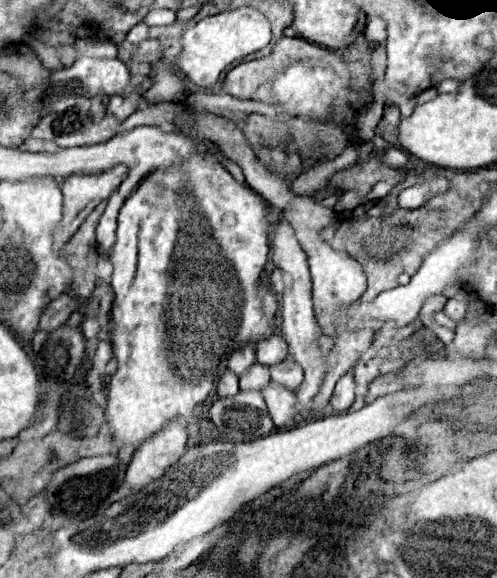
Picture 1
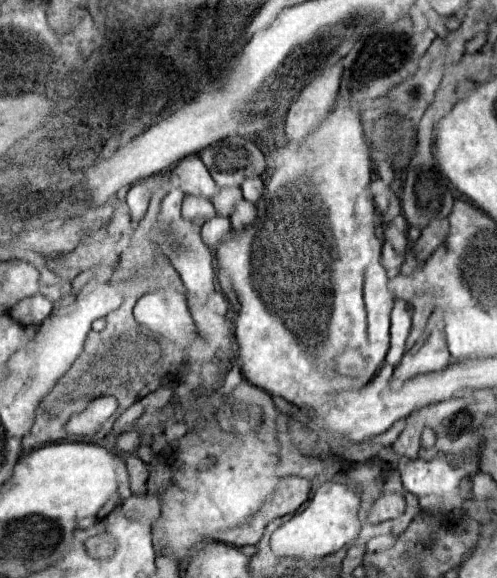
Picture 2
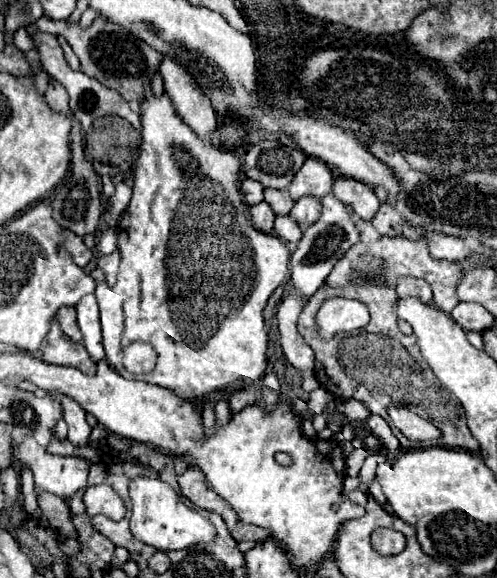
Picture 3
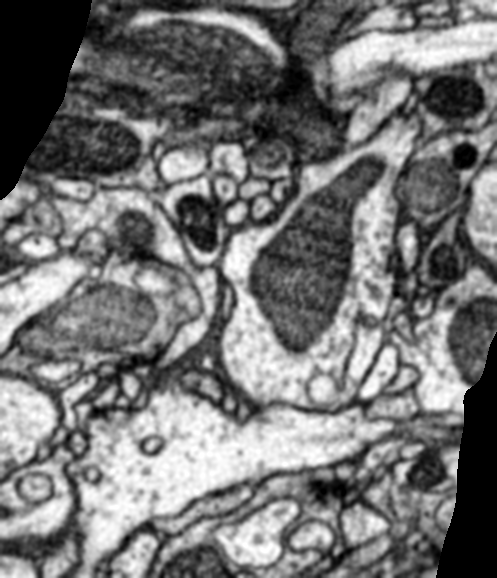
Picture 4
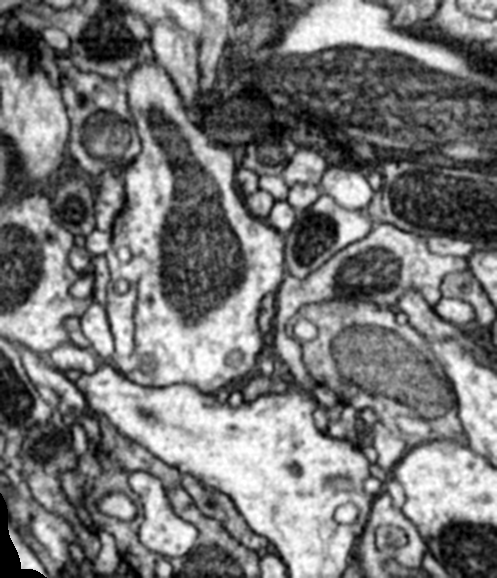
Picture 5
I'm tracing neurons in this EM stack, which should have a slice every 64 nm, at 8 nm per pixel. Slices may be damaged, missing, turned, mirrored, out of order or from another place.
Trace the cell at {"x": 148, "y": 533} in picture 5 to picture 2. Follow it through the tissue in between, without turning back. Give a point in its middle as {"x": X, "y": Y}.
{"x": 331, "y": 520}

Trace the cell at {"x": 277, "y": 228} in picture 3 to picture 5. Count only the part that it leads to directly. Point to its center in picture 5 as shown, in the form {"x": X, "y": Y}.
{"x": 282, "y": 217}

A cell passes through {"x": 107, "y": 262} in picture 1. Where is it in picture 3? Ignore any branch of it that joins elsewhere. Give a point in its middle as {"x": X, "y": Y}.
{"x": 15, "y": 279}

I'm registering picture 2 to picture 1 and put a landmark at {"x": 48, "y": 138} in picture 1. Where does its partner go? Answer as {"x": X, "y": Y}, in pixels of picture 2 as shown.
{"x": 471, "y": 404}

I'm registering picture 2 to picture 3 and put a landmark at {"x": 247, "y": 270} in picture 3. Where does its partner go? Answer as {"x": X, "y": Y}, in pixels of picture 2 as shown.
{"x": 256, "y": 265}

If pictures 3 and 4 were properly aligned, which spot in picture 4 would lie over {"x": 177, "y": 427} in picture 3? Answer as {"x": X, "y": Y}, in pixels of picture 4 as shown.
{"x": 266, "y": 445}

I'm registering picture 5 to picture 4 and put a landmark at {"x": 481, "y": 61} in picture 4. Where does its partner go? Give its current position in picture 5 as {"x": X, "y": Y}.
{"x": 94, "y": 2}

